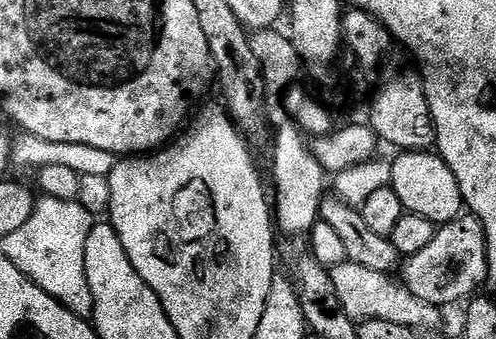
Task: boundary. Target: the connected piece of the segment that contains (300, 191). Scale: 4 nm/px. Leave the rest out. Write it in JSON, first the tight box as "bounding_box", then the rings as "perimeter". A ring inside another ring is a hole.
{"bounding_box":[272,121,328,237],"perimeter":[[[286,121],[279,131],[273,136],[274,143],[274,191],[272,193],[278,197],[276,199],[276,227],[283,236],[286,237],[306,237],[315,223],[319,222],[322,210],[322,196],[327,194],[328,179],[324,174],[320,161],[310,151],[310,143],[301,127],[293,122]]]}

